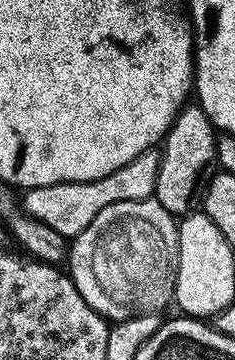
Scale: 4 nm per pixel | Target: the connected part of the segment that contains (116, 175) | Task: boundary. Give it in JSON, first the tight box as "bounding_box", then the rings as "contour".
{"bounding_box":[29,151,159,239],"contour":[[[148,151],[125,163],[125,167],[96,181],[66,181],[60,185],[32,189],[29,193],[32,201],[30,216],[45,223],[45,227],[53,227],[53,231],[57,231],[60,238],[74,239],[81,231],[85,231],[85,227],[89,227],[89,223],[93,223],[93,219],[105,207],[152,196],[155,192],[159,158],[158,152]]]}

